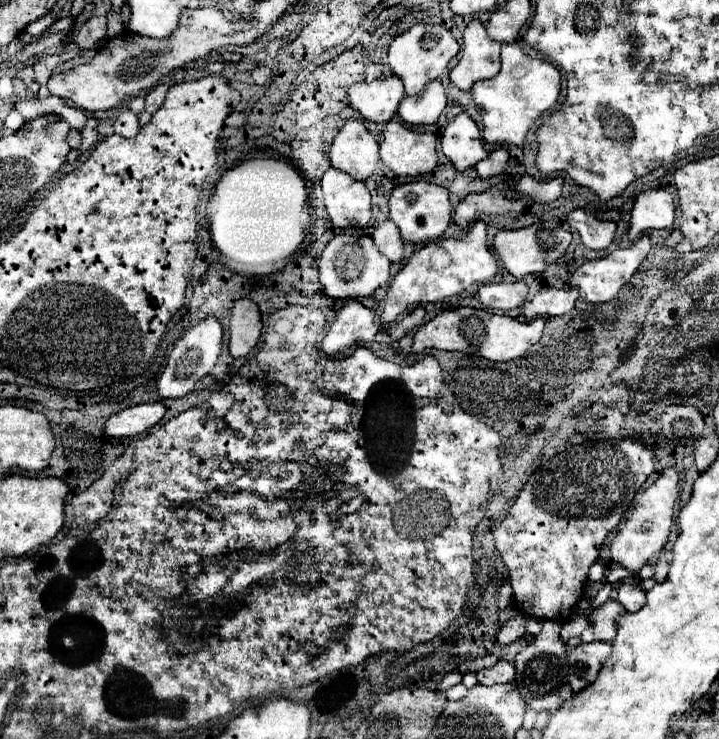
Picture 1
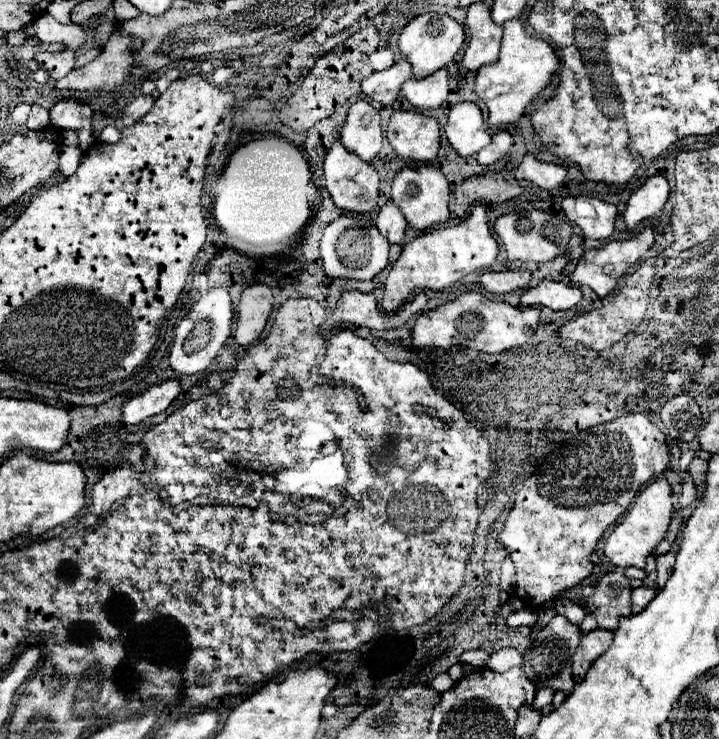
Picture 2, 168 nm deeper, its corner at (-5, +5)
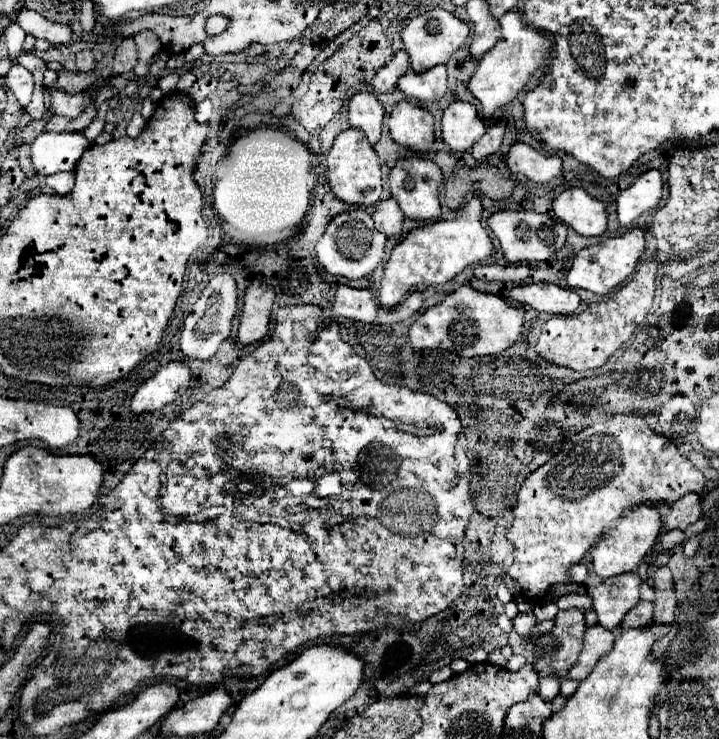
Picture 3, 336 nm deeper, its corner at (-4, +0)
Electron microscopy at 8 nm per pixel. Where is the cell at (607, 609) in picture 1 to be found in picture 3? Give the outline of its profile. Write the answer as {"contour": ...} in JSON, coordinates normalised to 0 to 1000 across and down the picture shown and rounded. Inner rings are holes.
{"contour":[[[875,774],[866,779],[853,779],[822,798],[825,825],[839,850],[861,850],[866,834],[889,815],[889,788],[889,777]]]}

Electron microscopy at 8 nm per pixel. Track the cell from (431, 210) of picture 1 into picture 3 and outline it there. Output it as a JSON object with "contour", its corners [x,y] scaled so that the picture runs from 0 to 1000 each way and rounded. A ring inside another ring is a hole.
{"contour":[[[588,214],[555,217],[541,235],[541,246],[544,246],[544,263],[555,273],[566,295],[588,298],[588,300],[611,295],[613,276],[608,265],[611,265],[611,252],[613,252],[613,227],[605,219],[588,217]]]}

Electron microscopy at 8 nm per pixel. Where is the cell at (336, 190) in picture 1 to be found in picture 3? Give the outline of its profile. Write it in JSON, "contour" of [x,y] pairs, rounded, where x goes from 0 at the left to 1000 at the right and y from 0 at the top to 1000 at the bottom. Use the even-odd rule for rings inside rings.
{"contour":[[[485,173],[477,176],[469,187],[466,195],[460,198],[455,208],[455,227],[458,227],[458,252],[466,268],[483,276],[497,276],[497,279],[522,279],[530,271],[530,219],[522,208],[522,203],[513,198],[510,187],[505,179]]]}

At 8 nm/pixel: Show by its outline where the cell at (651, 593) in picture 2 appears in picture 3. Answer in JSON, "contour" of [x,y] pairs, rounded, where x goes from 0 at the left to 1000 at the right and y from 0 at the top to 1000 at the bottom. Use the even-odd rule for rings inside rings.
{"contour":[[[892,812],[878,828],[872,828],[872,834],[866,836],[864,850],[892,850],[900,847],[908,839],[908,815]]]}

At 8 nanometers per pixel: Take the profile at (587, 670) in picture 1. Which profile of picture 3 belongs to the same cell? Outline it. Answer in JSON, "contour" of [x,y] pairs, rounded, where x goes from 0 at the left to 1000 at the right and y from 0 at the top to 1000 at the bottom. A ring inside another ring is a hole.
{"contour":[[[833,844],[816,850],[814,866],[811,866],[811,880],[805,885],[805,893],[791,907],[791,917],[811,920],[816,912],[822,912],[830,893],[853,877],[853,869],[855,869],[855,858],[850,853],[844,853]]]}

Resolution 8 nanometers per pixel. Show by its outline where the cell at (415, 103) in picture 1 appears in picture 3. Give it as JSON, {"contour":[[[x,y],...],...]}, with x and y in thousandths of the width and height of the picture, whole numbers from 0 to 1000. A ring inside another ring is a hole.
{"contour":[[[616,87],[599,92],[599,97],[569,97],[552,111],[555,122],[577,138],[611,138],[622,124],[622,95]]]}

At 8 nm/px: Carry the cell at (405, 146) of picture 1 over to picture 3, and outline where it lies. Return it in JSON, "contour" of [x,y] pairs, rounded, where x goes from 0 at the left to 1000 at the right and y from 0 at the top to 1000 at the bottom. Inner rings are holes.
{"contour":[[[566,135],[547,146],[541,157],[541,179],[555,198],[577,206],[597,206],[605,192],[599,152]]]}

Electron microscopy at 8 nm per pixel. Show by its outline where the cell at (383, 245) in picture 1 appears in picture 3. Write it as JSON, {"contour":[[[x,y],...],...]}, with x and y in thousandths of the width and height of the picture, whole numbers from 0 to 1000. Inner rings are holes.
{"contour":[[[549,268],[533,271],[524,276],[524,284],[519,290],[522,309],[533,314],[541,322],[555,322],[558,319],[558,303],[561,303],[561,287],[552,276]]]}

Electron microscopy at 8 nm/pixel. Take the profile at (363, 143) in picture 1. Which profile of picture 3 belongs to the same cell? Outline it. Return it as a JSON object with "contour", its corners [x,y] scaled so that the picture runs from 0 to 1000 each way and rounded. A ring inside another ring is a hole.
{"contour":[[[499,124],[485,138],[485,168],[488,173],[499,173],[516,198],[522,198],[530,187],[535,149],[522,127]]]}

